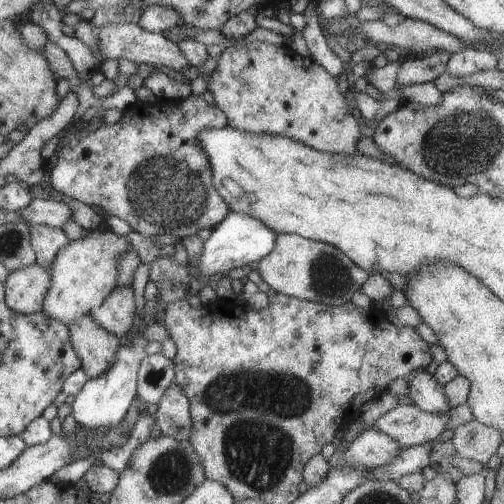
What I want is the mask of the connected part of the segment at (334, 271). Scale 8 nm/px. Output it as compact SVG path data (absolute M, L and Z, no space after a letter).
M278 233L274 250L258 262L258 273L274 292L326 306L351 302L354 293L360 291L369 278L366 270L359 268L338 248L293 233Z

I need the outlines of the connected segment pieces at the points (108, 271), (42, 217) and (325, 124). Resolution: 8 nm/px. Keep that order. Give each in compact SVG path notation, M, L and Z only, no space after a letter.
M110 229L86 231L86 236L64 246L51 268L50 288L42 302L42 312L50 319L60 320L64 326L74 324L115 290L118 278L118 256L130 250L131 244L124 236L114 234Z
M34 199L29 207L17 211L24 222L29 226L47 225L50 227L62 227L72 218L72 208L66 202L60 200Z
M261 41L243 42L237 45L232 45L223 48L222 56L218 60L218 66L216 70L210 74L210 84L208 90L213 94L217 108L220 108L224 112L224 116L227 118L227 125L231 128L239 130L240 132L248 132L248 134L270 134L272 136L284 136L284 138L290 138L290 140L296 140L306 144L309 148L314 148L324 153L333 154L354 154L357 152L358 140L360 140L360 127L359 120L356 120L350 110L350 106L347 104L345 94L341 93L338 86L338 78L332 76L326 68L322 68L316 60L313 60L310 56L302 56L296 53L290 45L287 43L278 46Z

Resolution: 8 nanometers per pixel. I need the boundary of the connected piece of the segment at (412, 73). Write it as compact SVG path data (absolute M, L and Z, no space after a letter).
M436 50L430 56L402 62L400 71L396 74L396 86L401 87L406 84L433 82L446 70L450 58L450 52Z

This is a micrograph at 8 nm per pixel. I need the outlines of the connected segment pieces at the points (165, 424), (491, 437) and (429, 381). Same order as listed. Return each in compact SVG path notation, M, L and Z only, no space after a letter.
M175 383L170 384L157 405L154 419L162 434L176 441L189 441L192 434L192 418L186 394Z
M476 419L458 426L450 442L459 456L482 462L484 465L497 454L503 443L498 428L481 424Z
M427 370L414 372L414 376L410 376L407 382L410 384L408 397L413 405L430 414L450 411L450 402L446 398L444 388L428 374Z

